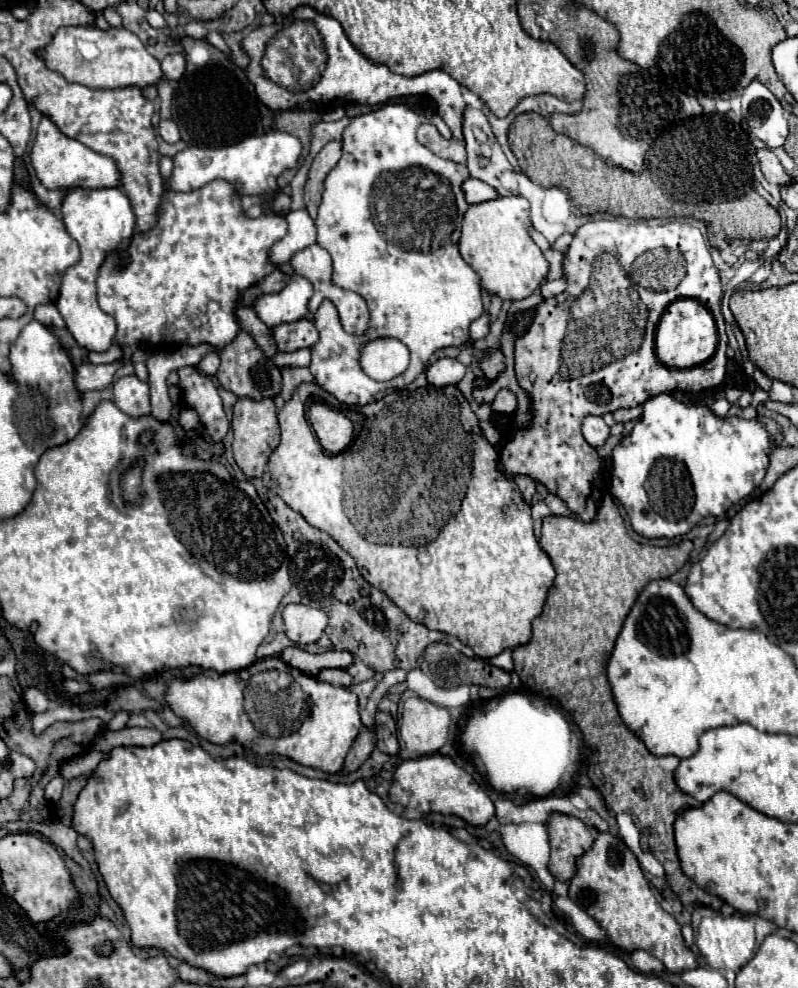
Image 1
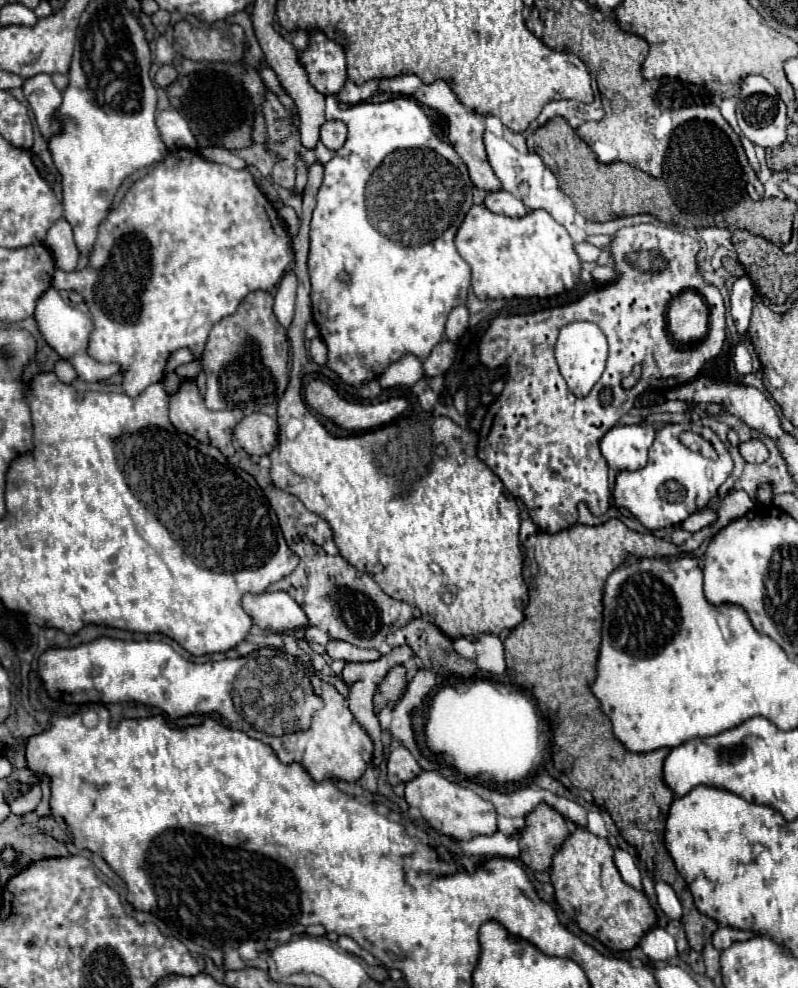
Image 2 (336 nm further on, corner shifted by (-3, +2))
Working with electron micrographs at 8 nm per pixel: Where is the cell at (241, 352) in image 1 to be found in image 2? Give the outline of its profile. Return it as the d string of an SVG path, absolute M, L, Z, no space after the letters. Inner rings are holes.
M256 290L244 298L234 316L222 318L212 328L200 358L208 380L204 398L210 410L258 410L282 398L288 386L288 340L272 312L272 302L268 292Z

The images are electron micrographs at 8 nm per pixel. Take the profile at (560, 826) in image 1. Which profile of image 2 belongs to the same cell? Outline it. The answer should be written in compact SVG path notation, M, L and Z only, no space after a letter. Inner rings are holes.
M538 804L526 818L520 860L532 870L550 870L554 854L570 836L566 818L548 804Z

